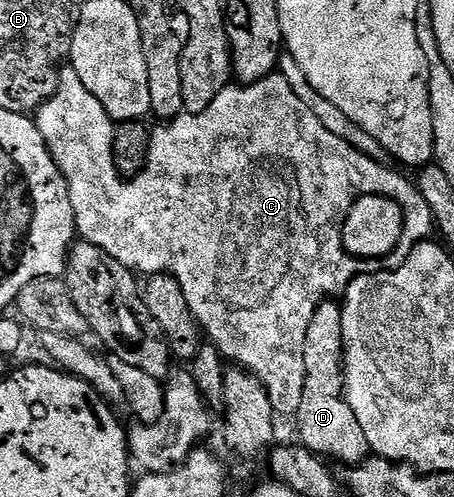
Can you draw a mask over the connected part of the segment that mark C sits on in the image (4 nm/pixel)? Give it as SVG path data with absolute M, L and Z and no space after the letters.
M62 68L55 95L51 95L51 99L44 101L41 108L36 110L35 120L49 153L65 176L76 236L107 251L111 259L119 259L119 263L132 269L134 274L167 273L176 279L179 287L183 287L183 295L187 295L187 307L191 307L193 318L197 320L204 336L216 345L226 362L254 373L261 380L263 387L267 387L274 414L280 416L282 413L283 416L292 418L299 411L299 403L303 403L303 347L307 343L307 327L311 327L311 315L315 315L318 305L344 294L346 287L365 273L390 273L393 269L398 269L420 241L430 240L435 229L431 207L427 207L427 199L423 199L416 184L410 178L408 181L403 174L388 169L385 163L363 155L363 151L351 147L351 143L339 139L339 135L331 135L331 131L327 131L323 123L319 123L315 111L311 111L311 107L307 107L307 103L303 103L303 99L299 99L295 91L291 91L291 83L287 83L287 79L283 79L279 71L271 72L258 81L230 84L229 88L215 95L207 111L183 112L158 124L161 126L154 128L151 133L149 164L132 179L123 180L113 162L115 122L106 117L105 108L101 106L99 99L95 99L95 95L91 95L91 91L83 87L83 79L79 79L73 68Z

